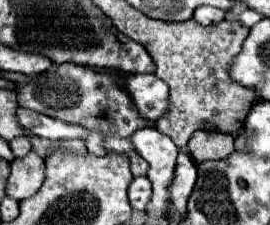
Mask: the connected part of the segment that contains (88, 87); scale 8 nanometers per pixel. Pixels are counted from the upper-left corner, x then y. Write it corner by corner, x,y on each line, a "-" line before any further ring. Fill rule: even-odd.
64,62
58,66
54,64
48,72
40,74
18,90
18,104
56,120
84,126
90,132
102,134
102,146
106,152
124,154
130,160
134,176
144,176
148,172
148,162
136,152
134,144
130,142
136,130
148,126
148,118
138,112
130,94
124,90
124,78
120,72
102,72
98,68
78,66
74,62

